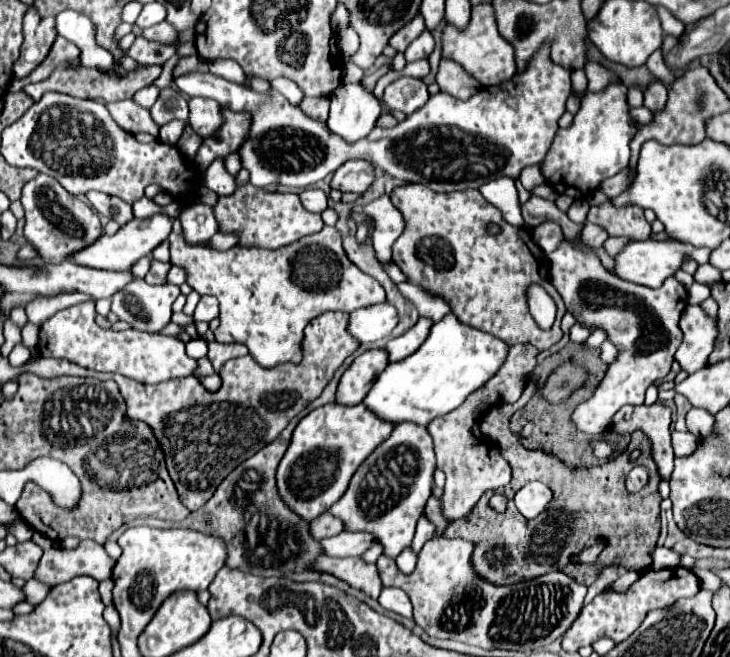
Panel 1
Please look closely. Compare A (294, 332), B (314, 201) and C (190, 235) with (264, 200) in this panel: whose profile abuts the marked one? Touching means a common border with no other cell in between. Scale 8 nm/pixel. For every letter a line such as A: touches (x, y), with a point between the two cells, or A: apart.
A: touches (283, 246)
B: touches (304, 207)
C: touches (215, 219)

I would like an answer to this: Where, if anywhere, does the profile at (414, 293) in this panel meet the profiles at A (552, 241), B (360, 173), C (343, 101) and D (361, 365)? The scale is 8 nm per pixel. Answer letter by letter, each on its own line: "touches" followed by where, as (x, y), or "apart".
A: apart
B: apart
C: apart
D: apart

